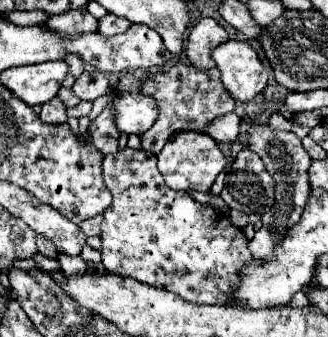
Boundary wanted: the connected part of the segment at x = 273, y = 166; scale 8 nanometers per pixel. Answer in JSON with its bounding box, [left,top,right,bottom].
[249,124,311,260]

